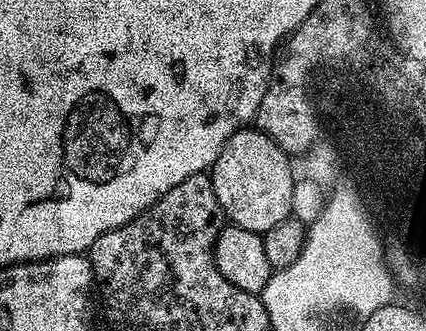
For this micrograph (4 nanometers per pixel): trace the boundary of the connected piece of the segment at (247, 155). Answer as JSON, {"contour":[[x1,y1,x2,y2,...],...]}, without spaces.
{"contour":[[259,129,235,131,212,164,210,174,214,197,218,197,218,205,224,211,225,220,233,227,263,233,274,229,278,221,286,221,293,214,294,185,286,153]]}

